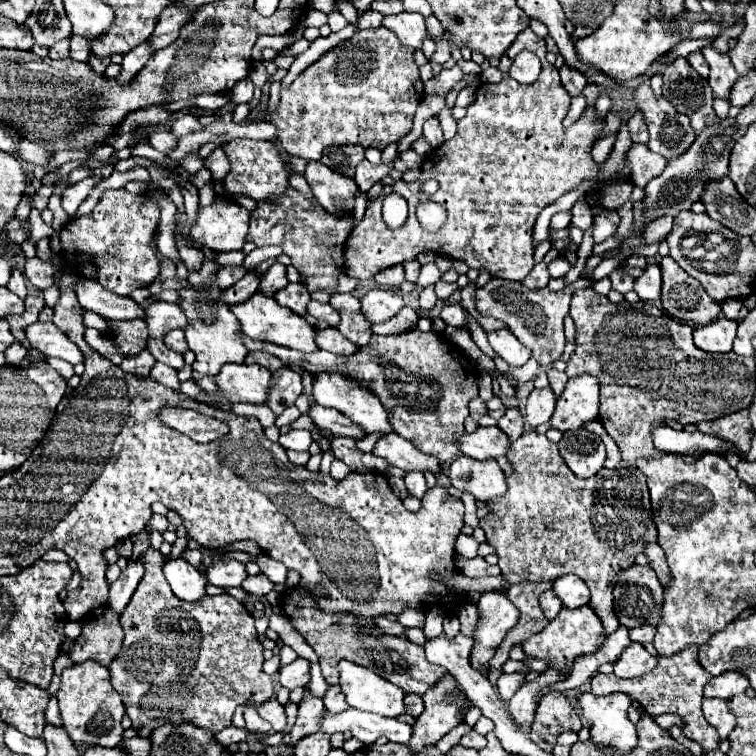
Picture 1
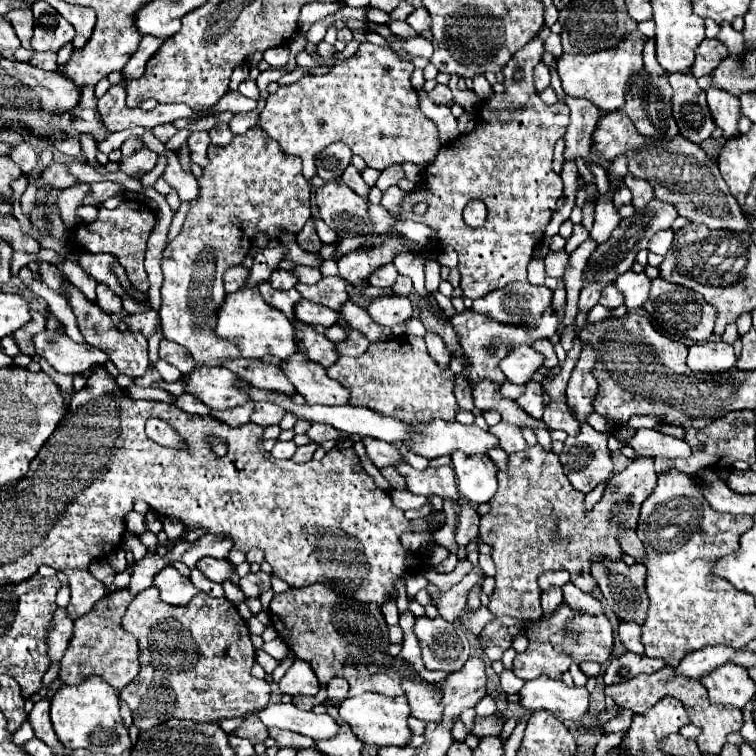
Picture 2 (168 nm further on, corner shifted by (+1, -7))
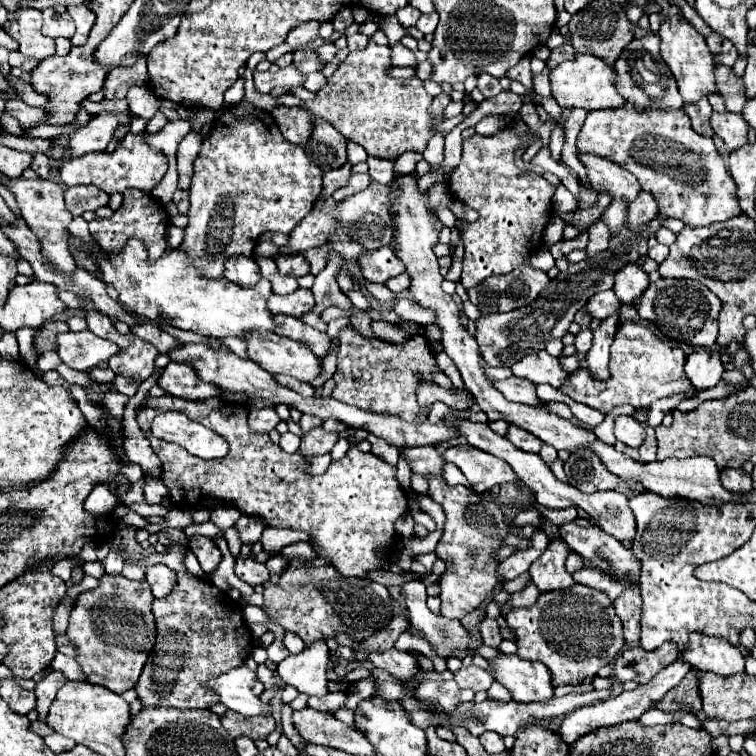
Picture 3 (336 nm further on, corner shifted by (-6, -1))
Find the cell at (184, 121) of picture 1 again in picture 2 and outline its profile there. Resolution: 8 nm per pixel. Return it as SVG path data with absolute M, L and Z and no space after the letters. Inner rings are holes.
M164 123L164 125L154 127L154 135L156 135L162 143L168 143L176 133L178 133L178 129L176 129L172 123Z

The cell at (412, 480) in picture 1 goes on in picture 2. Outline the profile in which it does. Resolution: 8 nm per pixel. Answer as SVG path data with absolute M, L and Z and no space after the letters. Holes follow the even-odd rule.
M384 467L384 469L380 469L382 471L382 475L390 481L390 485L392 487L396 487L396 489L400 489L400 491L406 491L408 487L406 487L406 481L394 471L394 469L390 469L390 467Z

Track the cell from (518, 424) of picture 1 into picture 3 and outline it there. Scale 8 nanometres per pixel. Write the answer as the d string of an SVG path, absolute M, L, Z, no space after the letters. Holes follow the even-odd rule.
M511 425L509 427L509 433L507 433L507 439L521 451L527 451L527 453L539 453L543 441L541 439L535 439L535 435L531 435L529 431L521 431L519 427Z

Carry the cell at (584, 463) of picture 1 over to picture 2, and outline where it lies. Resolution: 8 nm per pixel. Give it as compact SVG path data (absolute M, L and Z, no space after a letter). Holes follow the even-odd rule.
M582 423L580 433L564 441L560 463L574 489L590 493L598 483L610 477L612 459L606 439L606 433L598 433L588 423Z

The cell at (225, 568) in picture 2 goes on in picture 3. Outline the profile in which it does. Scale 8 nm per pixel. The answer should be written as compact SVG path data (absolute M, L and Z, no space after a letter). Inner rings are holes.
M193 535L189 541L189 549L195 553L195 557L199 559L199 565L205 573L213 573L221 561L221 551L217 549L217 545L211 537Z

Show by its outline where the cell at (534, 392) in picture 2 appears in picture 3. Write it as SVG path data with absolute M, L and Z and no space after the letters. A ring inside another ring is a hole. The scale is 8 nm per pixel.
M509 377L503 381L491 381L493 387L497 391L503 393L503 397L515 401L515 403L525 403L525 405L537 405L537 395L535 395L535 387L531 381L527 379L519 379L519 377Z

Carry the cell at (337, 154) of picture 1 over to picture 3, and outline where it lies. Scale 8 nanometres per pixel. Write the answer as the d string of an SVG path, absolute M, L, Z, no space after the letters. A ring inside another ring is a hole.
M315 119L315 127L311 131L311 139L305 145L307 157L315 163L321 171L339 169L347 161L347 147L345 137L331 127L325 119Z

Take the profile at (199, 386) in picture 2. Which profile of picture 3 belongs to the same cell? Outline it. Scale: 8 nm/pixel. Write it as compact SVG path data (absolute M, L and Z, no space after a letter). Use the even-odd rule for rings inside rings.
M171 361L165 369L161 369L157 385L167 395L187 399L187 401L211 399L221 393L219 387L215 387L211 383L203 383L199 377L195 377L195 371L191 365L175 363L175 361Z

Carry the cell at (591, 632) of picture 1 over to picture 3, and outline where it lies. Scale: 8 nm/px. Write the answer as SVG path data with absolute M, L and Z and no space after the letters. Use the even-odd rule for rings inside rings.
M579 583L563 591L539 593L535 605L513 607L507 611L505 621L515 633L517 655L521 659L541 661L551 671L555 687L565 683L579 685L583 679L597 675L597 671L609 665L625 645L621 619L611 599L603 591Z

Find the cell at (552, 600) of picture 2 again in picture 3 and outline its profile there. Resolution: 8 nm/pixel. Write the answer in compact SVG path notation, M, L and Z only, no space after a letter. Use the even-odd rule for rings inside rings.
M555 539L549 543L547 551L531 565L529 575L533 583L539 587L539 591L557 591L567 589L575 581L571 573L565 569L565 559L569 551L563 539Z

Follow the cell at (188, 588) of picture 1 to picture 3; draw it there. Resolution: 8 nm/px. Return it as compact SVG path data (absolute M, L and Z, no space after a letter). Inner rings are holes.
M153 565L153 567L149 567L145 571L145 581L149 583L153 597L159 599L159 597L163 597L163 595L173 591L177 577L175 577L175 573L169 567L165 567L165 565Z

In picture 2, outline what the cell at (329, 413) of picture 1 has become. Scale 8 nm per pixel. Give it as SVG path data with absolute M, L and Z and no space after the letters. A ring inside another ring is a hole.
M364 437L362 439L364 447L366 447L366 455L368 459L376 465L376 467L386 467L386 465L396 465L402 459L402 455L398 453L396 447L392 447L386 441L372 441L372 437Z

